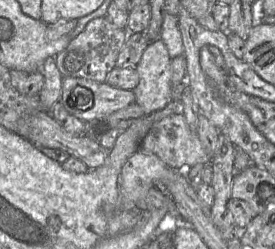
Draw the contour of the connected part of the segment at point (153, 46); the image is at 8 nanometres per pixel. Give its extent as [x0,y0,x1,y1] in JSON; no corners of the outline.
[134,39,171,115]

